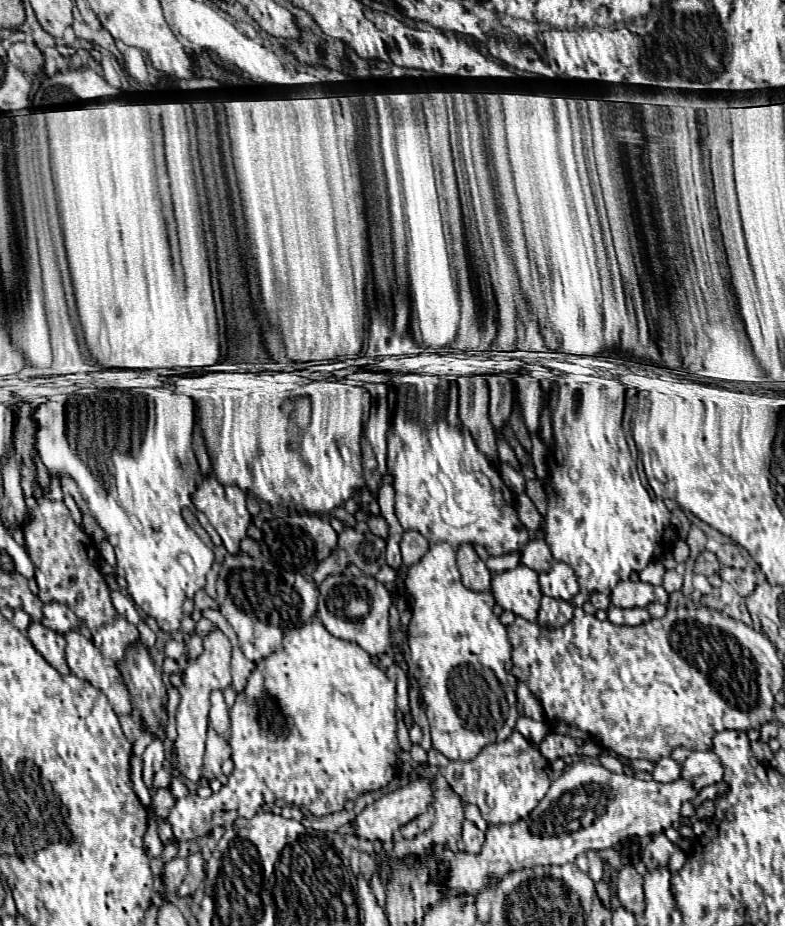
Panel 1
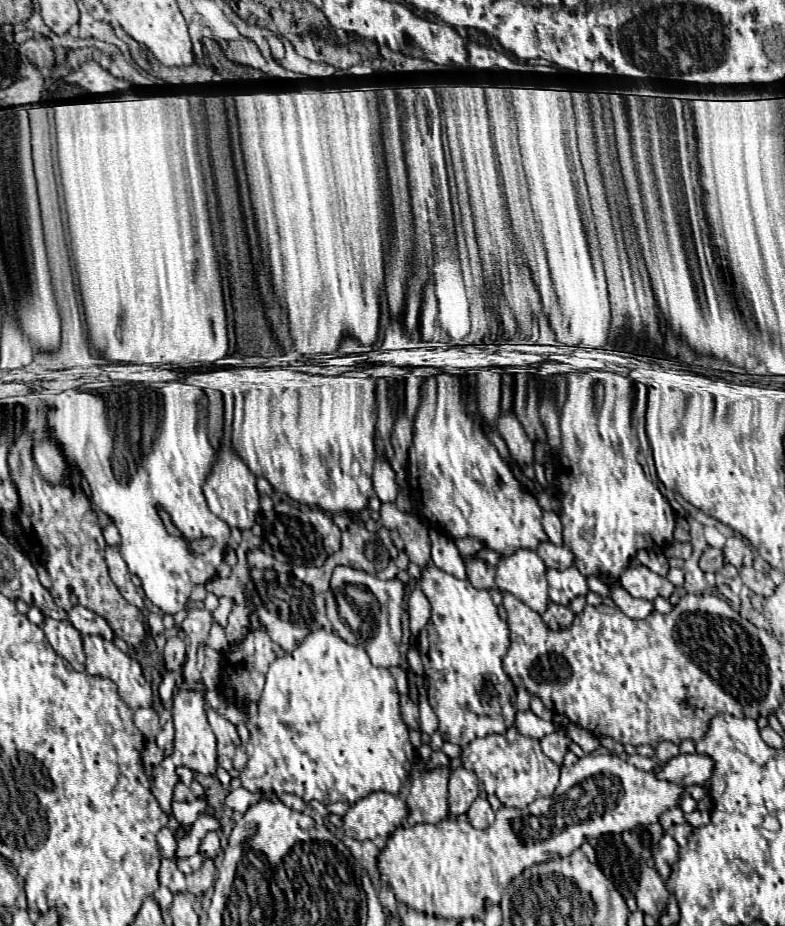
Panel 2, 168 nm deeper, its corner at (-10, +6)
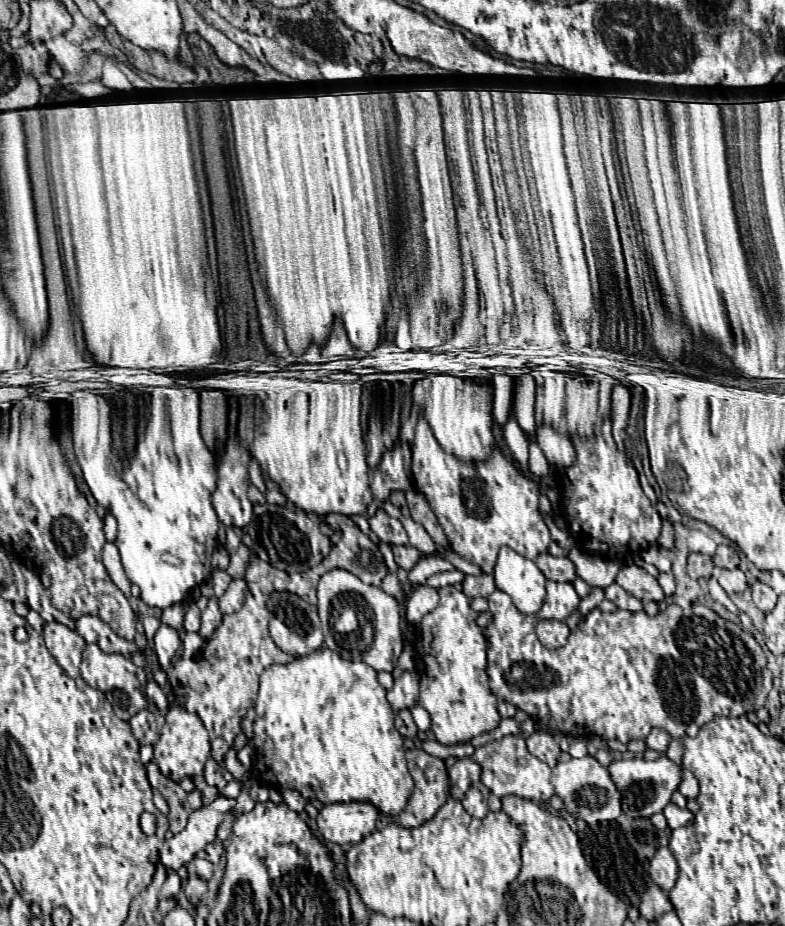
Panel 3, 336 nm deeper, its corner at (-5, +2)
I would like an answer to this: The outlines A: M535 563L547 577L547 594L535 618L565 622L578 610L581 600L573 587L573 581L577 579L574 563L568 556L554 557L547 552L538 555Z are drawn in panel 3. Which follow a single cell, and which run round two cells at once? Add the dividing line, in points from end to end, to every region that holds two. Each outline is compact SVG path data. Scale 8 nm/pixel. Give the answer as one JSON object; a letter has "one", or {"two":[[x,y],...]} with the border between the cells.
{"A":{"two":[[547,580],[569,582],[572,584]]}}

